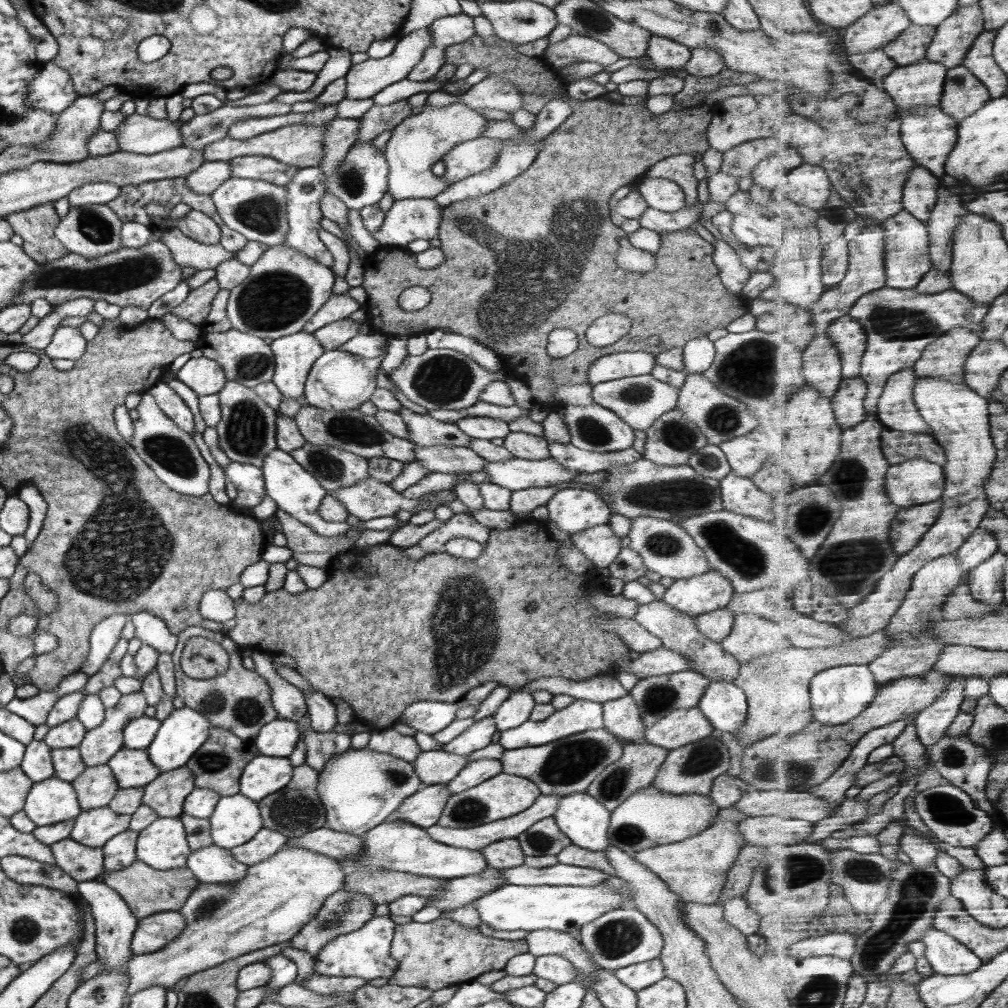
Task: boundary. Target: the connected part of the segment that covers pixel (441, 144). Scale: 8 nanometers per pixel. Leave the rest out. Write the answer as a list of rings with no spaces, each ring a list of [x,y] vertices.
[[[462,103],[442,108],[426,107],[419,114],[408,116],[392,129],[384,156],[389,166],[388,190],[394,200],[432,199],[444,192],[449,184],[433,173],[436,162],[446,157],[454,146],[480,137],[486,127],[486,118]]]

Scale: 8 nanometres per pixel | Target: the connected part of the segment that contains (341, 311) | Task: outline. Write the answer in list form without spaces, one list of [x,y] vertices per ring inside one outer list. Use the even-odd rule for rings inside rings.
[[[332,293],[330,298],[326,299],[324,306],[306,322],[303,326],[303,331],[307,333],[316,332],[316,330],[326,326],[326,324],[346,319],[352,312],[356,312],[356,310],[362,307],[363,303],[354,300],[354,298],[348,296],[348,293]]]

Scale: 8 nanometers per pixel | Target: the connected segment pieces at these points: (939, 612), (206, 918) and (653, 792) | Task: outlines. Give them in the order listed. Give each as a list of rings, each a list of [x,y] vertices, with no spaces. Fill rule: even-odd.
[[[958,552],[930,562],[917,574],[913,590],[910,590],[906,602],[894,616],[890,627],[886,628],[891,637],[890,648],[870,664],[881,687],[904,677],[918,676],[935,670],[945,648],[952,644],[941,640],[932,630],[938,624],[946,622],[944,606],[950,600],[950,594],[954,594],[954,590],[958,590],[960,586],[969,584],[970,580],[966,569],[962,569],[962,559],[958,559]]]
[[[285,845],[270,858],[248,866],[246,876],[238,882],[199,883],[179,910],[186,921],[184,930],[162,950],[150,954],[133,954],[126,961],[123,971],[129,978],[127,998],[149,986],[158,985],[168,989],[181,978],[189,977],[201,970],[216,967],[242,954],[248,954],[252,950],[290,941],[304,924],[310,922],[315,911],[324,904],[326,898],[344,887],[345,876],[338,859],[300,846]]]
[[[650,785],[631,794],[611,812],[608,840],[631,855],[654,846],[682,842],[712,827],[720,809],[709,796],[668,794]]]

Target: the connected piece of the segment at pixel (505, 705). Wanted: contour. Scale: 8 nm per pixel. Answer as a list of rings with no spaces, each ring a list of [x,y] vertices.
[[[516,690],[511,692],[509,698],[504,700],[492,715],[496,728],[503,731],[525,723],[535,704],[530,691]]]

